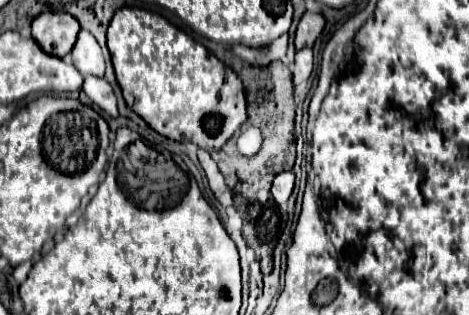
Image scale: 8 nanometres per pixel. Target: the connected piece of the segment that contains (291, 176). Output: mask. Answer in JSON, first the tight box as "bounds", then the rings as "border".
{"bounds":[271,171,295,207],"border":[[[283,171],[283,173],[279,173],[275,177],[271,195],[281,207],[285,207],[289,197],[291,197],[291,193],[293,193],[293,187],[295,187],[295,173],[293,171]]]}

